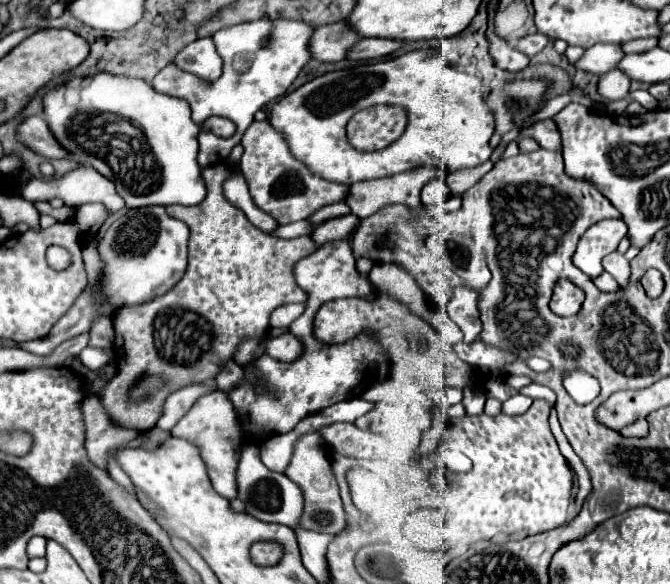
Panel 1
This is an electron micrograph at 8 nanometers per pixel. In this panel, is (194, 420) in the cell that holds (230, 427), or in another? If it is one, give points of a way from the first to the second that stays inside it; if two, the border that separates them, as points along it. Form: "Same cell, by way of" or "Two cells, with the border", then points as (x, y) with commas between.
Same cell, by way of (212, 420)

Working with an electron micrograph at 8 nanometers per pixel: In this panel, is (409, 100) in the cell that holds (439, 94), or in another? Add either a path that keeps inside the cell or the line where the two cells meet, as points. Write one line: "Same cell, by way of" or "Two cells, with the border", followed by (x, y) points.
Same cell, by way of (426, 105)

